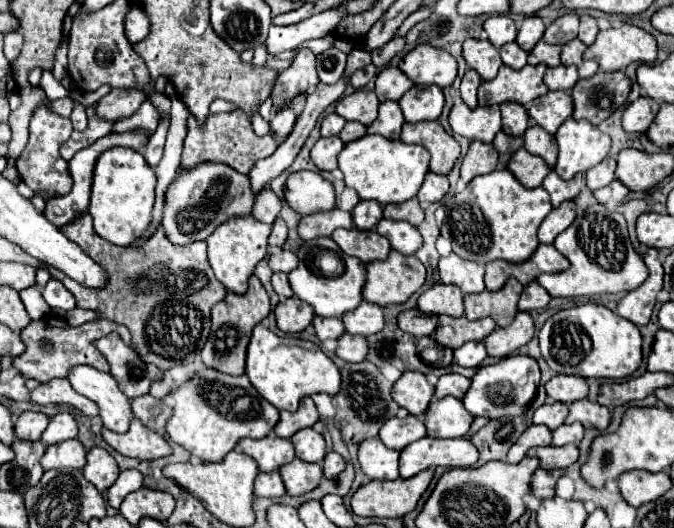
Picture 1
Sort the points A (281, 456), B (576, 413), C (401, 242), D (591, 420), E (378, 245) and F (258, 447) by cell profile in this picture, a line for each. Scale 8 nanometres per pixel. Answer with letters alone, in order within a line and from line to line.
A F
B D
C
E

